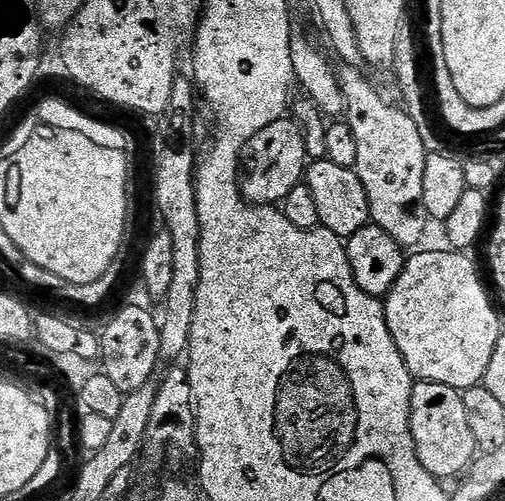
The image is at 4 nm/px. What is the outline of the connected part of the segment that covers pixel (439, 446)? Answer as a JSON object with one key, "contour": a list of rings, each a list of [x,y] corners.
{"contour":[[[427,380],[415,383],[410,407],[410,429],[420,466],[424,466],[428,474],[439,478],[461,477],[476,459],[472,429],[468,426],[459,389]]]}

